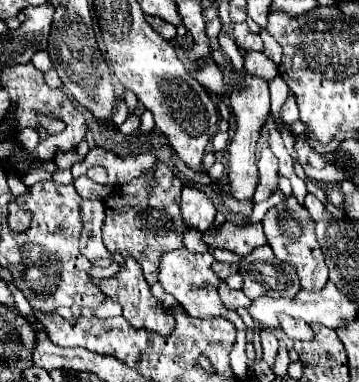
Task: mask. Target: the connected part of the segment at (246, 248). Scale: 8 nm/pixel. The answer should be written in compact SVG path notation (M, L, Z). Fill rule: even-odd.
M223 223L219 229L209 229L207 233L203 233L203 239L211 247L225 247L243 257L249 255L255 247L261 247L263 243L267 243L261 223L245 225L245 227Z

